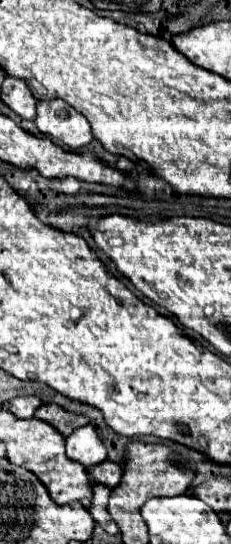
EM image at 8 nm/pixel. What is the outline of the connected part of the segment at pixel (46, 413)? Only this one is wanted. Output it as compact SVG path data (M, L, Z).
M45 403L35 411L35 417L49 423L51 427L55 427L63 437L69 437L77 427L83 427L89 423L89 419L85 415L75 415L69 413L65 409L61 409L55 403Z

